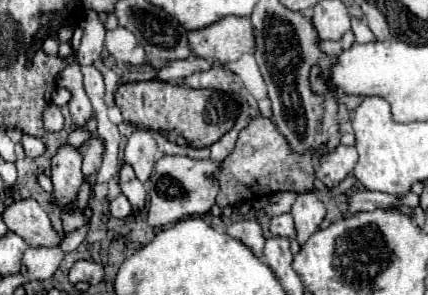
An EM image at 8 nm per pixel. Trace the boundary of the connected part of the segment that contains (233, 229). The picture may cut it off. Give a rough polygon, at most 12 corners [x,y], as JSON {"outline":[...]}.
{"outline":[[253,219],[235,221],[227,235],[263,257],[263,233]]}

